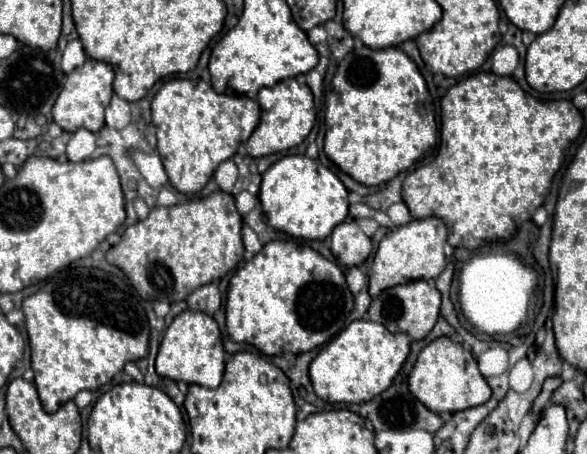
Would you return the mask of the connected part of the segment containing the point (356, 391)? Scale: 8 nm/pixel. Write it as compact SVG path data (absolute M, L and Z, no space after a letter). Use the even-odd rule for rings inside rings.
M370 319L352 321L338 337L326 343L310 363L310 381L314 393L328 403L366 403L392 385L392 379L400 371L408 353L408 335L394 335L386 327L380 327L380 323L372 323Z

